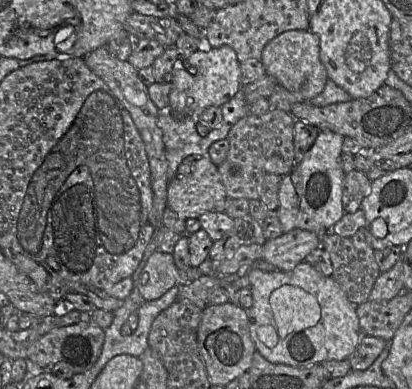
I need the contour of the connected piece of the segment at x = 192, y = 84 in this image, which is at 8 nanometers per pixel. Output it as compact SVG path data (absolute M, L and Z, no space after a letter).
M228 45L209 51L198 49L187 58L187 64L195 69L195 75L185 68L175 69L170 81L169 109L176 119L194 118L208 107L221 107L242 87L240 62L235 50Z

